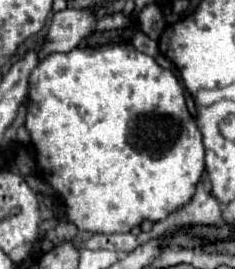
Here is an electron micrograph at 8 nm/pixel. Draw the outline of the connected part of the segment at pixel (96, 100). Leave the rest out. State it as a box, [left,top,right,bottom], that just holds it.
[25,43,205,233]

